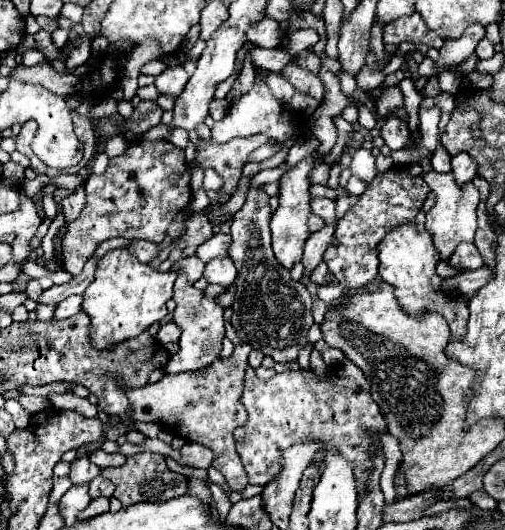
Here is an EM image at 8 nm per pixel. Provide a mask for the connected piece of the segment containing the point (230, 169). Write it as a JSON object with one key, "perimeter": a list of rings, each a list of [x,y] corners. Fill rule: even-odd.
{"perimeter":[[[254,135],[246,139],[238,137],[238,139],[230,139],[224,145],[214,143],[214,141],[212,143],[200,141],[200,147],[196,151],[196,167],[200,169],[212,167],[224,179],[222,191],[232,193],[232,189],[236,189],[240,181],[240,173],[242,173],[248,153],[252,153],[254,149],[266,143],[270,143],[270,137],[266,135]]]}

